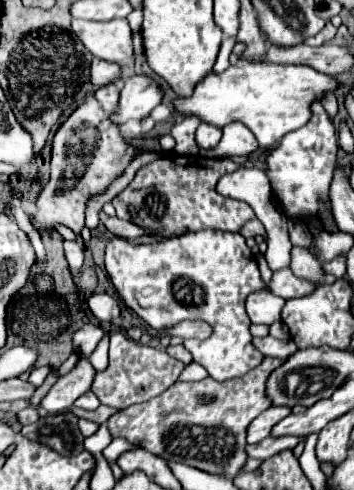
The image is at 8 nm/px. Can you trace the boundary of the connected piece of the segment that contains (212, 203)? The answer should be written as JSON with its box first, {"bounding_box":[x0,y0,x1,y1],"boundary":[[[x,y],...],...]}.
{"bounding_box":[114,156,254,238],"boundary":[[[162,156],[142,166],[134,180],[116,198],[114,206],[118,218],[134,220],[134,224],[150,230],[154,236],[170,238],[200,228],[218,228],[238,232],[248,220],[254,218],[254,210],[242,202],[220,196],[216,182],[220,176],[236,172],[240,164],[228,158],[200,158],[200,156]]]}

